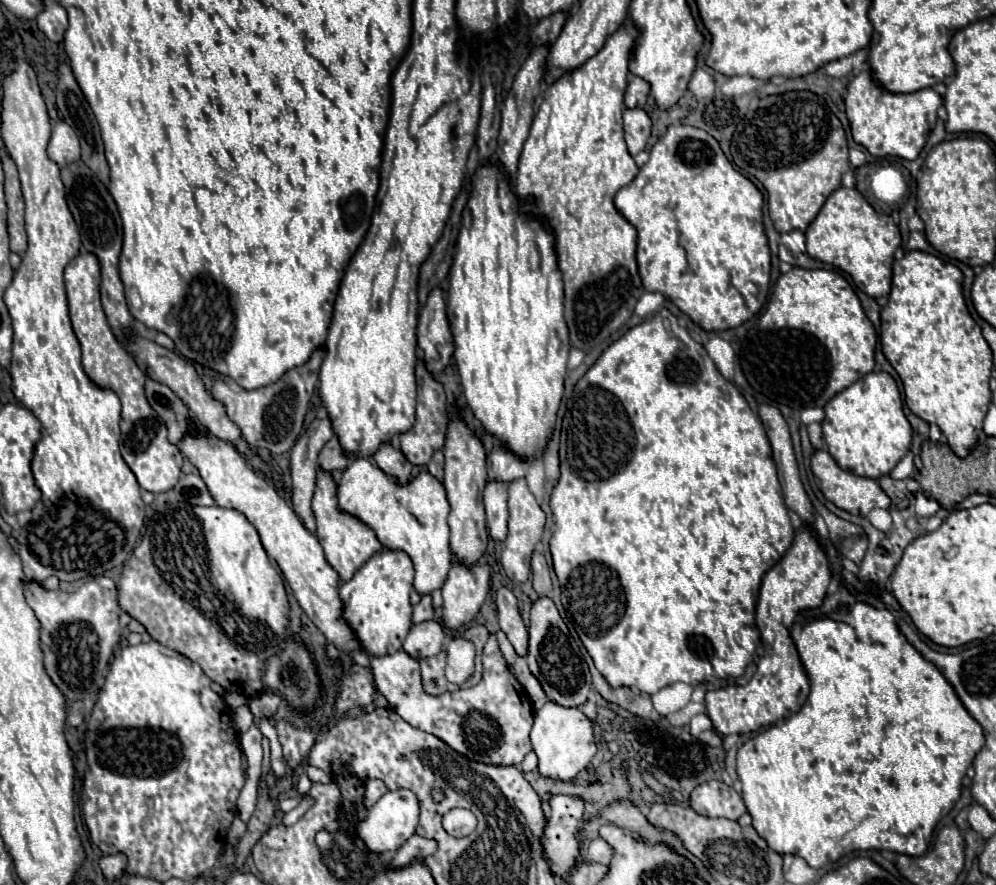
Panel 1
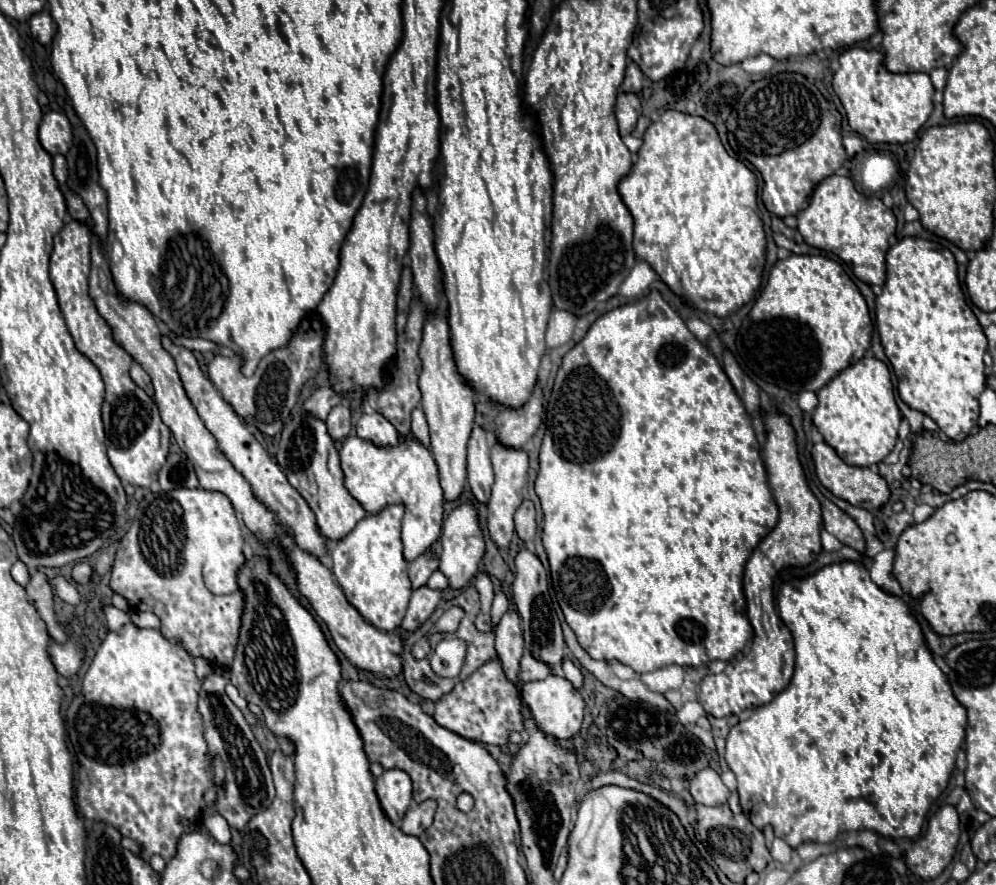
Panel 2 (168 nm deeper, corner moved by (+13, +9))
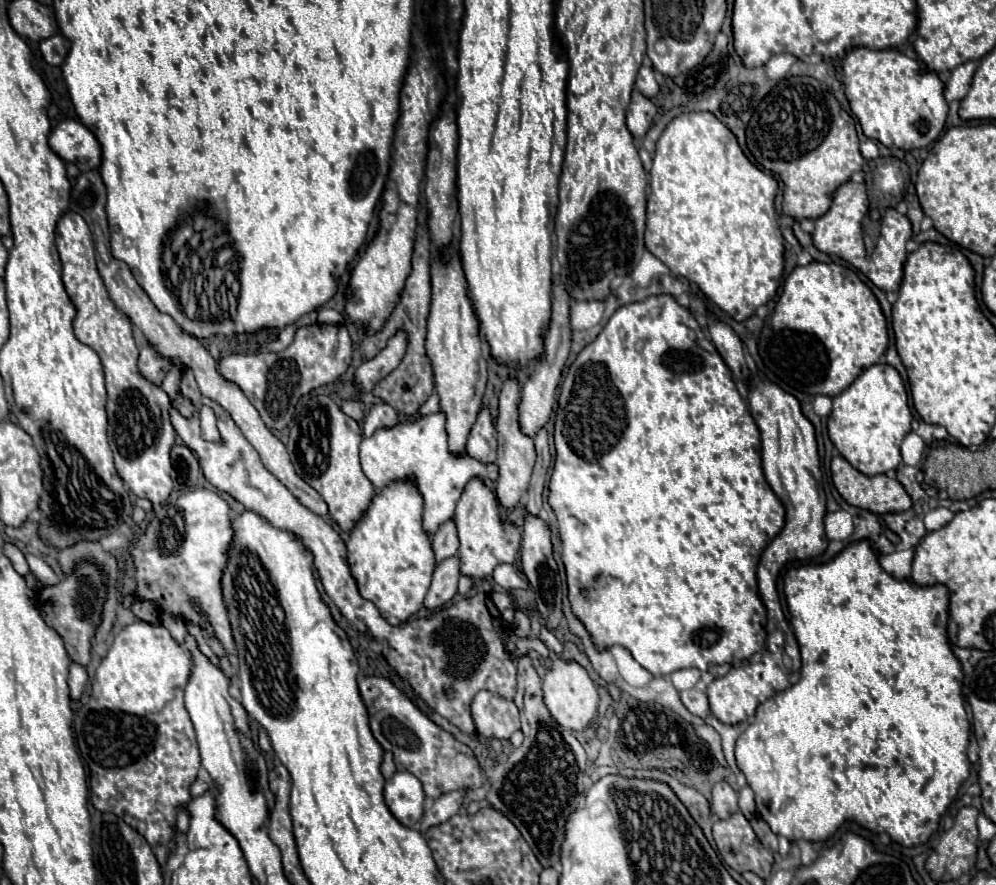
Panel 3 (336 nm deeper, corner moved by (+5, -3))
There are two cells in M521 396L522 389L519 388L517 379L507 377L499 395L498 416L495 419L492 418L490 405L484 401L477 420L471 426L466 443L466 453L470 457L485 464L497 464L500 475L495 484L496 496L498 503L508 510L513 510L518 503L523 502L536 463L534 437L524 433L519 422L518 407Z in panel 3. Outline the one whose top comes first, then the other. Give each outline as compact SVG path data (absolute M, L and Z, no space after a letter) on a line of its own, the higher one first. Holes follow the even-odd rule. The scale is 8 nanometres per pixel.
M507 377L503 382L498 400L498 416L495 418L497 459L499 478L495 484L498 503L508 509L513 510L518 503L523 502L524 495L528 491L534 465L536 463L536 450L534 447L534 437L530 437L521 428L519 422L520 399L522 389L515 377Z
M484 401L477 415L477 420L469 431L466 453L485 464L494 464L497 459L498 441L494 422L495 419L490 413L490 405Z

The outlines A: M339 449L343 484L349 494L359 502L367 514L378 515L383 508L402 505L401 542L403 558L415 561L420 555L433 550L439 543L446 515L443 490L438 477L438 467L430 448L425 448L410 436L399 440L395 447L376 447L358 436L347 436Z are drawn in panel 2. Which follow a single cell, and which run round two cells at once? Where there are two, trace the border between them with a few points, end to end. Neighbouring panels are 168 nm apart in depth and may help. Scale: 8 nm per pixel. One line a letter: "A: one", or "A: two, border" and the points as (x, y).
A: one

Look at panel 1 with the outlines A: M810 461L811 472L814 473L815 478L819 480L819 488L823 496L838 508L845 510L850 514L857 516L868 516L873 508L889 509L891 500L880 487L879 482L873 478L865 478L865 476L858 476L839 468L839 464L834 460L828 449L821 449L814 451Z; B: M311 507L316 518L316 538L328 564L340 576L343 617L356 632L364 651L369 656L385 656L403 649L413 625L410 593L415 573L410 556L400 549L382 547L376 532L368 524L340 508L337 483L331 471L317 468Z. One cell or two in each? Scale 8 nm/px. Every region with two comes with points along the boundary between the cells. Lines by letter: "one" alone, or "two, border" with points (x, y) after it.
A: one
B: two, border (382, 548), (369, 556), (347, 579), (341, 582)

